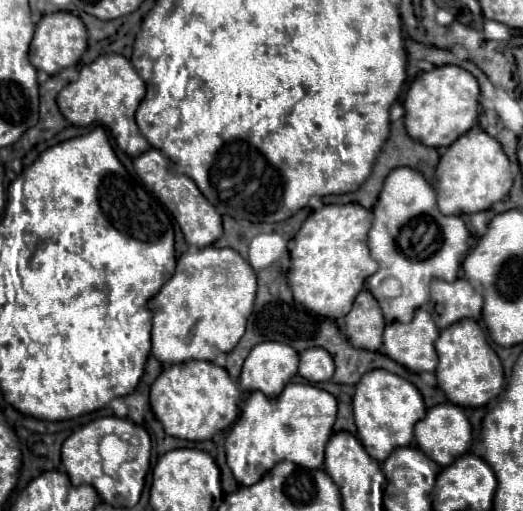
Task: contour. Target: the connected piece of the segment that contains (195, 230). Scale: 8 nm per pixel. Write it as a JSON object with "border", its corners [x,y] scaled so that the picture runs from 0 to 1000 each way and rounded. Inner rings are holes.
{"border":[[[285,292],[277,299],[270,299],[266,307],[254,311],[258,335],[270,346],[273,362],[293,380],[300,389],[312,393],[312,401],[331,417],[335,432],[342,436],[354,472],[361,476],[365,487],[384,487],[396,483],[403,476],[411,476],[423,456],[426,456],[426,440],[423,440],[423,425],[415,421],[411,405],[384,382],[384,374],[377,370],[377,362],[350,339],[342,339],[331,319],[300,292]]]}

